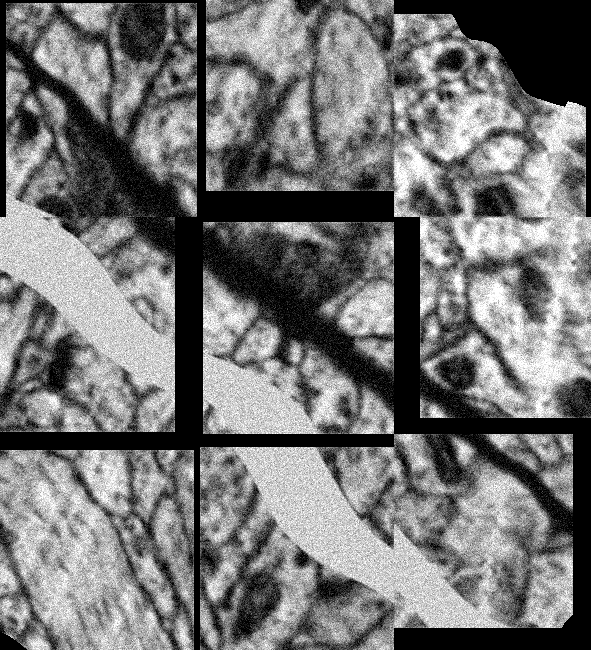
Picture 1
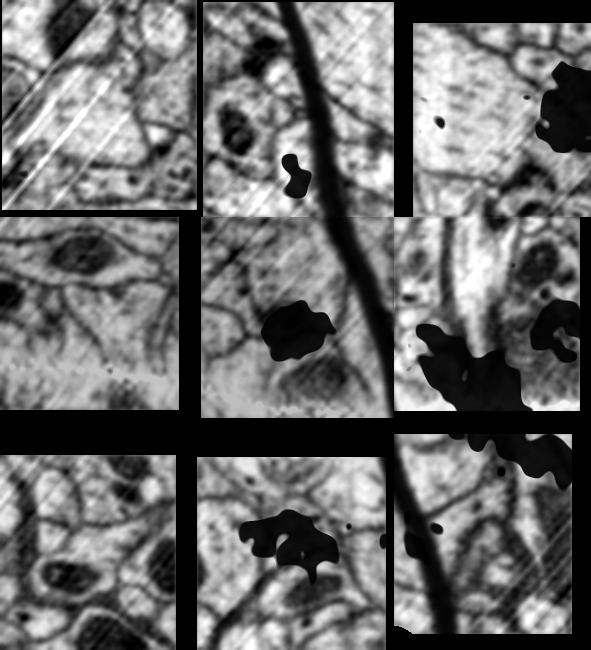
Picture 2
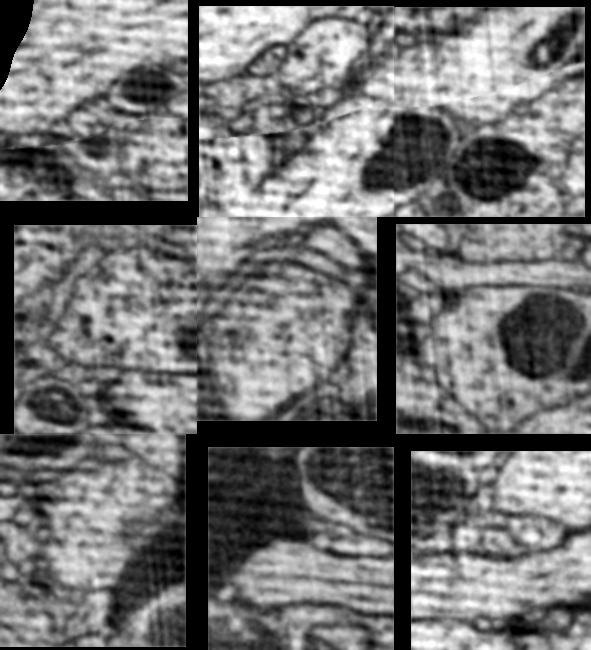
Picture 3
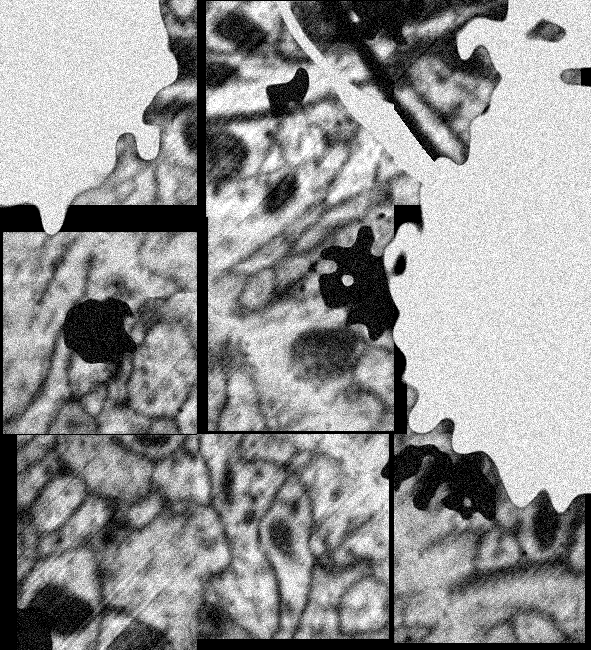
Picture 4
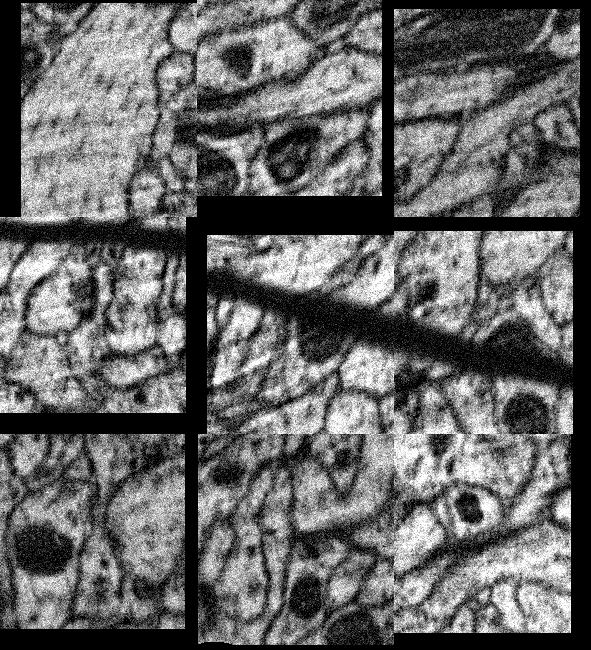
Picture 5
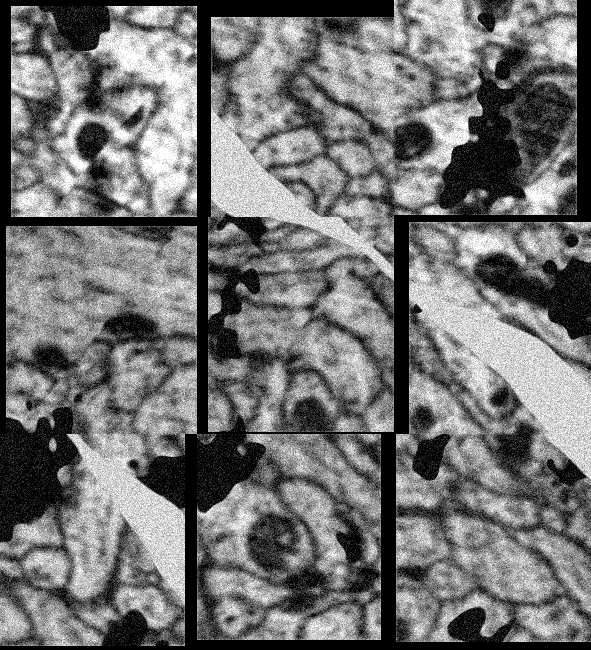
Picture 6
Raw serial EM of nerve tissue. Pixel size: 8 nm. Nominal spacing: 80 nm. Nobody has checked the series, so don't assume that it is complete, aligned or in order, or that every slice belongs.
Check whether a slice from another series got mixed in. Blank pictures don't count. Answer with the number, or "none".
3

